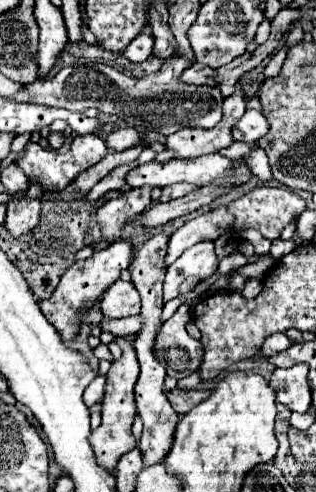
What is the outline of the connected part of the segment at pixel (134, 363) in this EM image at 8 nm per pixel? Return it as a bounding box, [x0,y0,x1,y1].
[90,337,140,473]

